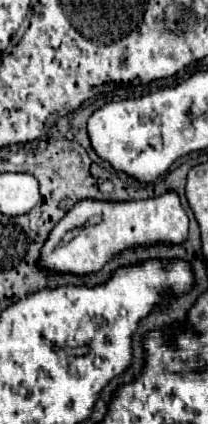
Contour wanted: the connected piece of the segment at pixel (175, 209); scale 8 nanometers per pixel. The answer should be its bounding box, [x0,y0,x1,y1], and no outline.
[39,192,187,276]

